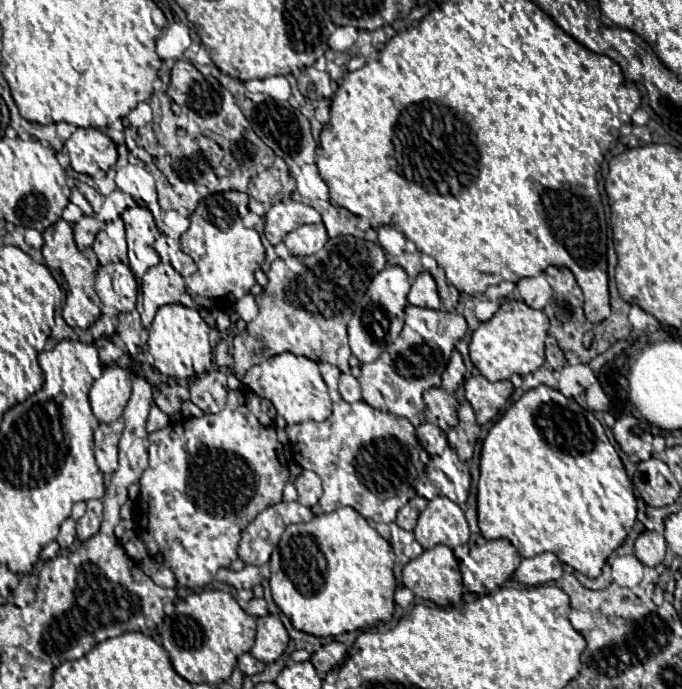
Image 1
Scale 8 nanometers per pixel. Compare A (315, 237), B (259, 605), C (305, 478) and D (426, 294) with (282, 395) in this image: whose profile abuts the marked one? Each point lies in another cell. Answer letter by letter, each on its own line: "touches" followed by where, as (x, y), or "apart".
A: apart
B: apart
C: apart
D: apart

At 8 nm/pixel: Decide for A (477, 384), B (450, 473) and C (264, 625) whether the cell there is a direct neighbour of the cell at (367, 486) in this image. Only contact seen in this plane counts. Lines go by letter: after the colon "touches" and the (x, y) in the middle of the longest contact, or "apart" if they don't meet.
A: apart
B: touches (414, 485)
C: apart

